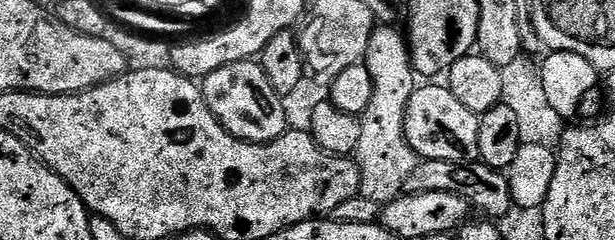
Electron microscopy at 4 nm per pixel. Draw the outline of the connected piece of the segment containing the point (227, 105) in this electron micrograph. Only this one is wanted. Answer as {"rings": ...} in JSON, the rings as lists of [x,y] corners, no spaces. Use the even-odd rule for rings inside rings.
{"rings":[[[255,60],[230,63],[230,67],[218,67],[214,75],[203,78],[202,92],[209,111],[230,135],[243,141],[263,143],[278,139],[290,126],[283,110],[283,96],[270,87],[266,71]]]}

